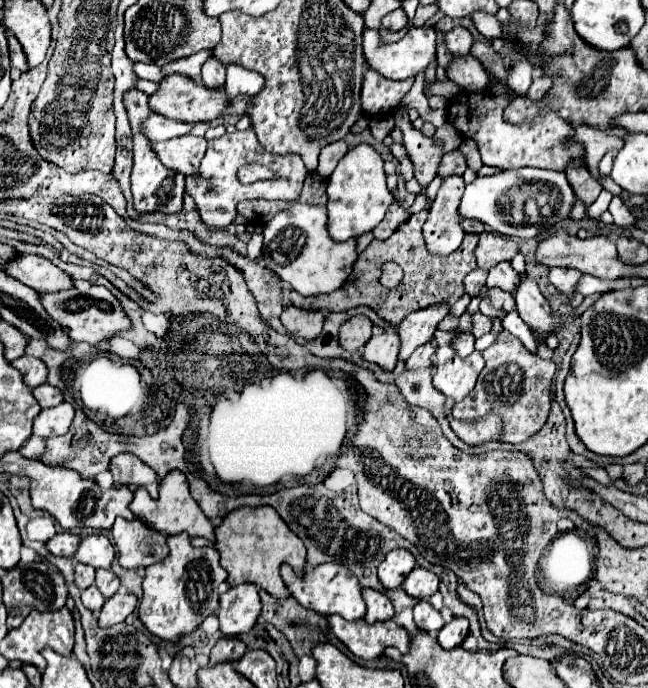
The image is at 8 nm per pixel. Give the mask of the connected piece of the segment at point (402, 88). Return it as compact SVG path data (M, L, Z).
M366 71L362 83L362 113L364 115L392 115L402 97L410 91L414 77L404 81L392 81L380 77L376 71Z

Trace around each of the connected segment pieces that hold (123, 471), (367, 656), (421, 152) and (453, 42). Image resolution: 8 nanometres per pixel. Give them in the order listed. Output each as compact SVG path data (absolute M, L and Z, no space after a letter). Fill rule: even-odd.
M122 453L118 457L112 459L112 465L110 465L110 471L114 475L114 485L126 485L130 489L136 489L136 487L144 487L150 497L158 497L158 477L156 473L152 473L152 469L142 463L136 455L130 455L130 453Z
M340 615L328 617L334 635L360 659L374 661L384 655L386 647L396 647L402 653L410 649L410 635L394 621L368 625L366 621L344 621Z
M396 111L394 119L404 133L404 147L414 163L414 179L420 183L422 193L426 193L426 187L436 177L436 169L442 159L442 145L434 143L430 137L424 137L420 131L412 129L406 111Z
M454 27L454 29L450 29L442 35L442 41L444 41L444 45L450 53L466 55L466 53L470 53L470 47L472 47L474 39L464 27Z

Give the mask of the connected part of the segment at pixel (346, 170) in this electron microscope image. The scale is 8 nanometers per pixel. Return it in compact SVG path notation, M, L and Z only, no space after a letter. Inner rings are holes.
M358 145L350 149L328 179L328 235L336 243L348 241L352 237L358 239L384 219L384 213L392 201L394 197L386 187L384 161L380 155L370 145Z

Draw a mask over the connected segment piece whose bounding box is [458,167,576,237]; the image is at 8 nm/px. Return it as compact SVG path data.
M520 167L520 169L510 169L510 171L500 171L496 175L490 175L490 177L476 177L470 185L466 185L466 191L464 191L464 197L462 197L462 203L458 207L458 213L466 219L478 219L482 221L484 225L488 225L494 233L498 235L508 235L508 237L534 237L540 233L540 227L538 225L510 225L506 223L504 219L504 213L502 213L502 207L500 207L500 199L504 199L508 195L508 191L512 187L520 187L524 183L532 183L532 181L542 181L542 183L548 183L552 187L556 187L558 191L562 191L562 221L566 219L568 211L572 209L572 203L574 203L574 191L570 187L570 183L566 181L566 175L564 173L558 173L558 171L548 171L548 169L534 169L534 167Z

